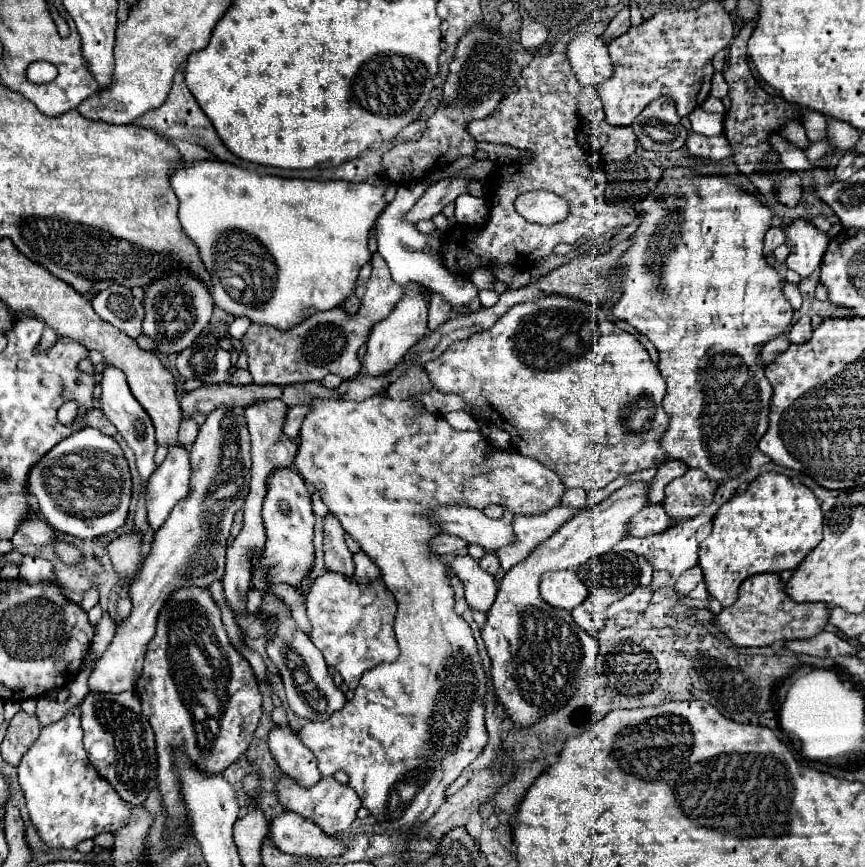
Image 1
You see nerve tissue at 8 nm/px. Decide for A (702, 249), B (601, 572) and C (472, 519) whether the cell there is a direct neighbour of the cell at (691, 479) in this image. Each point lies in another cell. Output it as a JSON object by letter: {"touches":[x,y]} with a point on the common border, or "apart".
{"A":{"touches":[705,473]},"B":"apart","C":"apart"}

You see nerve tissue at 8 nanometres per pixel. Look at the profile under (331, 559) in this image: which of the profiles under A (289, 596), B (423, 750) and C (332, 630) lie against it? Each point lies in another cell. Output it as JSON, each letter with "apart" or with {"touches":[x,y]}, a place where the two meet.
{"A":"apart","B":{"touches":[338,522]},"C":{"touches":[340,574]}}

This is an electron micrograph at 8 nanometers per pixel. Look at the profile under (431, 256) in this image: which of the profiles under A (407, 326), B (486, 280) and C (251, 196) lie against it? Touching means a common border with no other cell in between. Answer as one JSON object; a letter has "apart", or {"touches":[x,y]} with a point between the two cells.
{"A":{"touches":[415,283]},"B":{"touches":[473,283]},"C":{"touches":[379,214]}}

